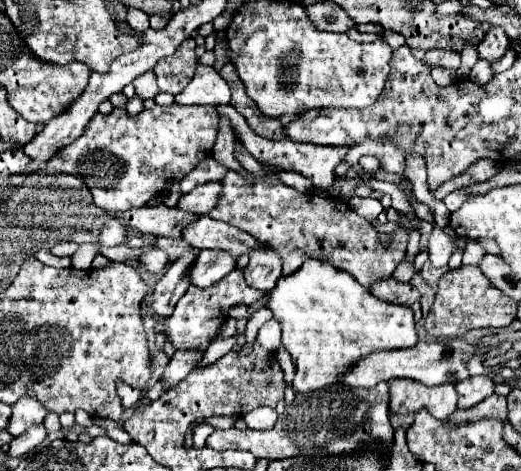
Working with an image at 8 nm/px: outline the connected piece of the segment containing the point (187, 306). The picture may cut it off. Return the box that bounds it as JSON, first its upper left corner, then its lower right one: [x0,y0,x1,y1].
[156,269,266,349]

